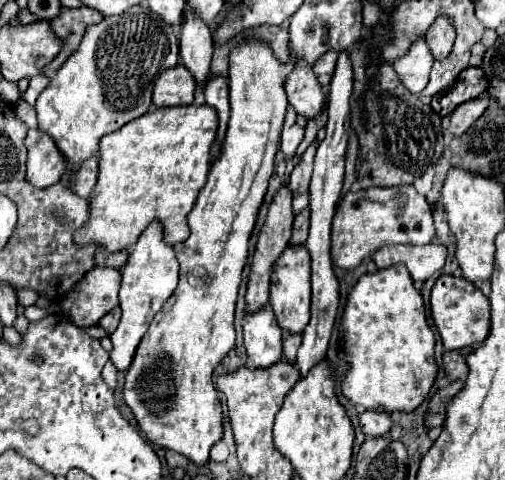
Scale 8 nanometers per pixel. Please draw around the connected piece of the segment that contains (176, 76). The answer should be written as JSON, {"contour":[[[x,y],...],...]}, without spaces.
{"contour":[[[178,64],[162,72],[162,76],[158,76],[154,94],[152,94],[152,102],[158,108],[186,106],[186,104],[192,104],[194,90],[196,90],[194,78],[190,76],[190,72],[184,66]]]}

